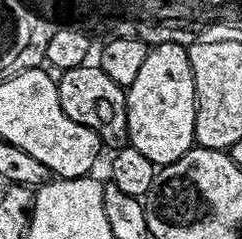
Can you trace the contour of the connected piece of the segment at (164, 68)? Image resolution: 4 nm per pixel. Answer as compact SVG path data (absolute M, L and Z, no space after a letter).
M154 44L139 69L135 82L127 89L129 144L139 154L151 158L155 166L170 164L194 147L193 131L197 117L197 95L188 47Z

